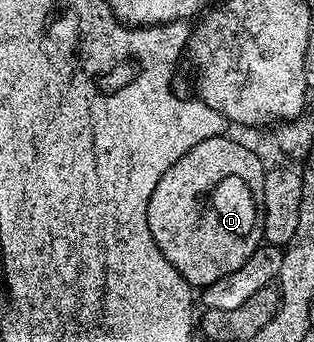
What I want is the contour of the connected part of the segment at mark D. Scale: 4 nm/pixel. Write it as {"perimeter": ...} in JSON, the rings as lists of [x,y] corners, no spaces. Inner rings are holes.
{"perimeter":[[[231,135],[205,139],[193,151],[185,151],[153,187],[147,218],[153,243],[169,263],[193,287],[205,287],[229,271],[237,271],[253,251],[264,244],[263,204],[265,203],[265,164],[247,145],[234,141]]]}

